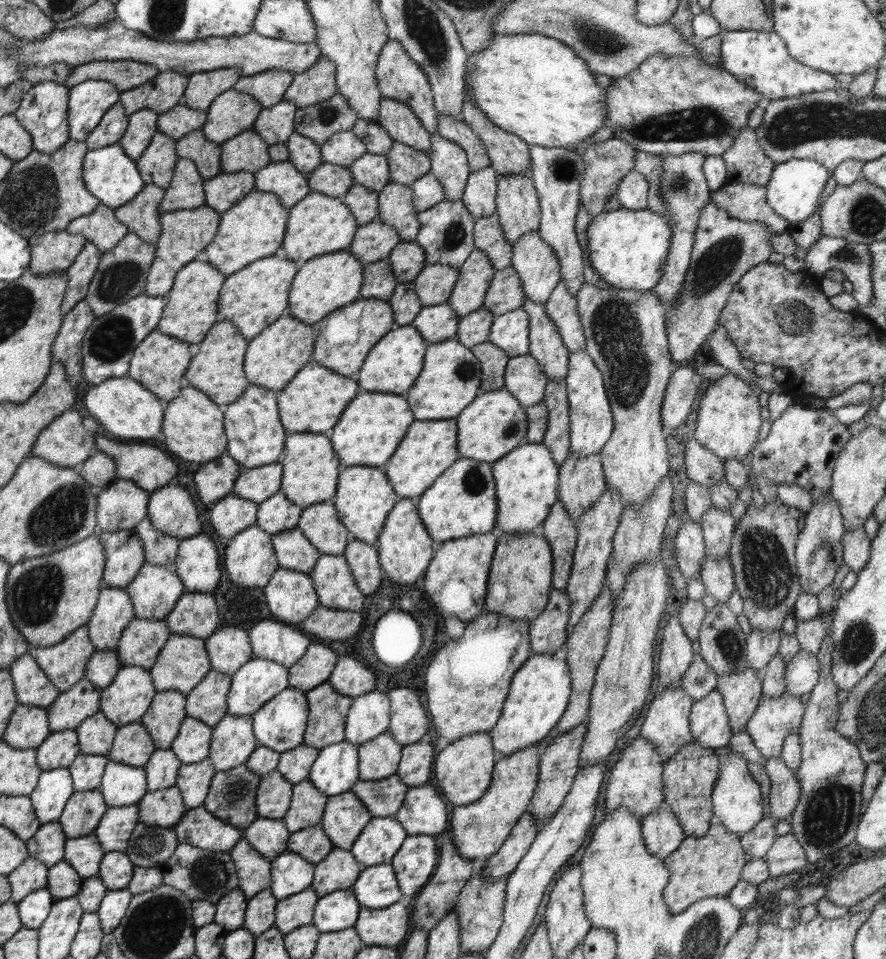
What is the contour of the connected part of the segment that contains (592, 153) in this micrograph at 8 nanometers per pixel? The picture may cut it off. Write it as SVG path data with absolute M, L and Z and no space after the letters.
M611 137L590 145L583 153L581 157L585 164L585 173L580 183L579 195L581 205L588 212L590 220L594 220L596 216L606 212L605 204L614 198L619 182L627 172L635 170L635 156L638 152L640 151L636 151L632 145Z

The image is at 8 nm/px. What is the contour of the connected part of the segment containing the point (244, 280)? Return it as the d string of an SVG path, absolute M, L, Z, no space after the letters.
M277 253L228 275L217 302L220 319L232 322L239 333L250 341L271 322L287 314L289 290L298 269L296 262Z

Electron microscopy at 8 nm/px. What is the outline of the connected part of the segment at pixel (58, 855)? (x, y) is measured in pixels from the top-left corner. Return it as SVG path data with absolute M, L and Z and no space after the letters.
M56 820L40 826L25 843L29 856L42 861L49 869L64 858L66 840L62 825Z

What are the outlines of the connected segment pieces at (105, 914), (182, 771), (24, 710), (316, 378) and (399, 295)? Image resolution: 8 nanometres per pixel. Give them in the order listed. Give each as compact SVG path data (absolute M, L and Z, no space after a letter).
M127 888L111 890L105 894L97 910L104 934L111 933L120 924L133 896Z
M209 757L194 764L180 765L175 785L180 789L184 808L193 809L203 806L214 773Z
M18 703L1 740L12 748L36 749L50 733L46 707Z
M310 360L294 375L294 378L290 379L278 395L280 422L286 434L304 432L328 434L350 400L361 391L355 377L342 376Z
M413 281L398 283L389 298L396 326L410 325L423 309Z

